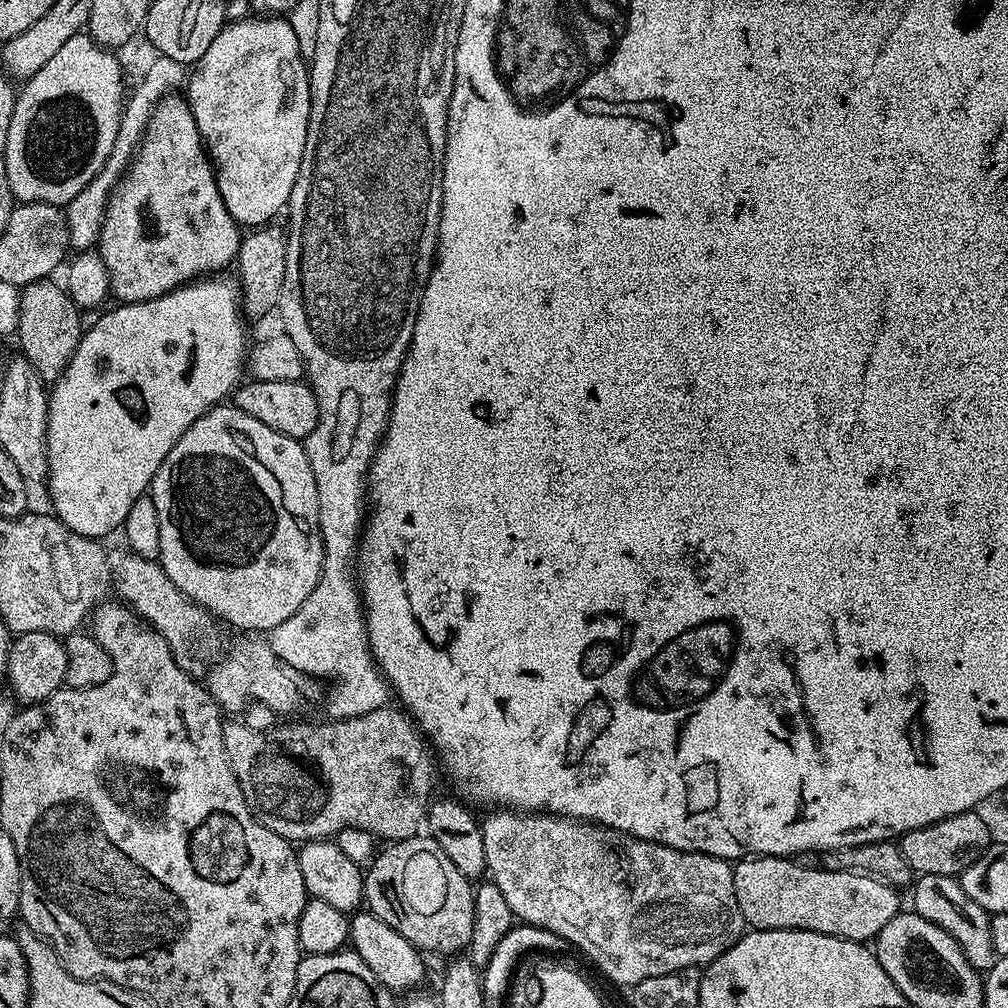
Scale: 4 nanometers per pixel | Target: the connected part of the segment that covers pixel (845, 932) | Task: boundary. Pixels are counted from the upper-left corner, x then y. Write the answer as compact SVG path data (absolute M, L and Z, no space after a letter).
M750 856L735 861L732 869L734 898L738 898L738 910L742 910L745 925L756 930L802 930L827 936L841 936L843 940L875 941L882 926L901 911L901 893L891 884L884 884L872 876L827 872L823 868L806 870L795 864L792 858L783 856Z

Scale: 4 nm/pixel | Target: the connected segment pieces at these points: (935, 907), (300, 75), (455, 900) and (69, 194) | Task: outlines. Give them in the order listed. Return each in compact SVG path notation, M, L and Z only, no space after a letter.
M926 874L911 885L911 892L911 907L919 916L926 918L926 922L934 922L934 926L946 930L946 934L950 934L950 938L958 942L962 954L966 954L970 966L984 974L996 965L998 957L994 950L994 941L990 938L991 915L982 906L978 906L978 902L974 902L974 898L966 894L966 890L962 890L957 877Z
M253 16L246 20L227 23L214 42L210 44L206 53L198 60L191 69L186 80L186 99L190 110L194 114L194 122L200 131L200 138L206 145L207 155L210 157L216 174L216 185L220 191L222 202L226 202L226 210L236 219L236 223L241 226L264 226L269 223L271 216L281 215L282 209L287 205L290 194L294 190L294 182L298 178L298 170L302 162L302 150L306 146L306 130L308 129L308 119L310 118L310 102L312 94L310 91L310 72L303 58L298 41L292 26L287 19L280 16Z
M417 834L408 840L392 842L385 848L388 849L382 854L380 852L367 865L364 872L363 903L366 905L367 911L372 912L382 922L386 922L387 926L393 927L421 953L463 953L471 941L472 920L475 918L473 881L466 879L461 874L458 866L454 866L454 862L450 862L450 858L446 858L446 854L438 846L438 842L427 834Z
M87 31L79 32L59 48L58 54L54 54L54 58L50 58L50 62L46 62L46 66L42 66L42 70L38 70L33 76L23 81L16 98L14 114L10 114L10 130L6 134L6 178L10 182L13 197L19 203L67 206L106 166L106 162L114 150L114 142L118 138L120 115L124 113L124 101L126 99L126 87L124 88L123 84L124 72L120 69L120 60L116 56L119 55L115 51L105 48L102 44L97 44Z

